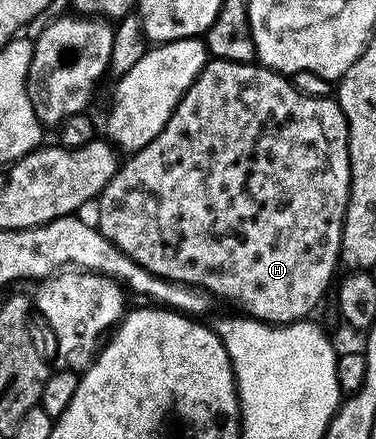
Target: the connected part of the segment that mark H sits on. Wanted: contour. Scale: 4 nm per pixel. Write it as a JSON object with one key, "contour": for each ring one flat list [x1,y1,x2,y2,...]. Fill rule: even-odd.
{"contour":[[209,60,198,79,186,91,178,107,170,115,166,127,146,147,135,150,129,161,125,160,116,170,114,179,106,183,98,198,100,210,94,218,102,235,114,243,134,263,146,267,154,275,168,281,202,289,213,298,221,297,237,305,241,314,266,321,270,325,289,325,292,321,305,320,316,309,324,292,333,284,332,272,340,261,340,240,350,191,350,159,348,158,348,120,340,110,339,101,331,96,311,97,298,91,285,74,275,73,259,63,234,63,233,61]]}

